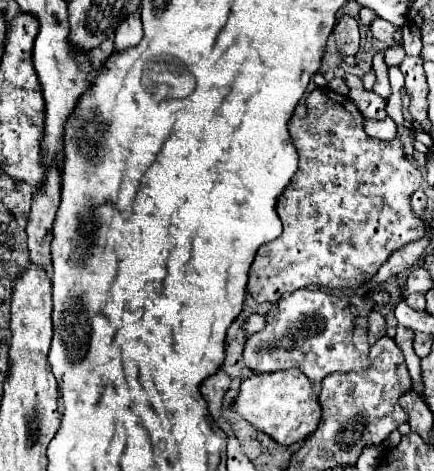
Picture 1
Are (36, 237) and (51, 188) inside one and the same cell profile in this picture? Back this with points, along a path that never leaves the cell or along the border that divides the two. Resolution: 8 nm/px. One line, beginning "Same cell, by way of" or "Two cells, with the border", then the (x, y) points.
Same cell, by way of (36, 221), (48, 201)

